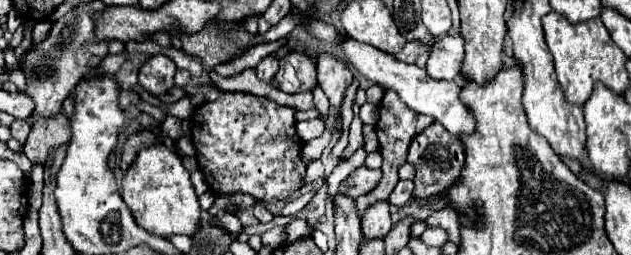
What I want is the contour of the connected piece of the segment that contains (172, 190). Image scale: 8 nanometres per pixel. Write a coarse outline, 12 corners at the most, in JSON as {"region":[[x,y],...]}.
{"region":[[163,143],[123,173],[123,201],[145,231],[195,235],[201,207]]}

